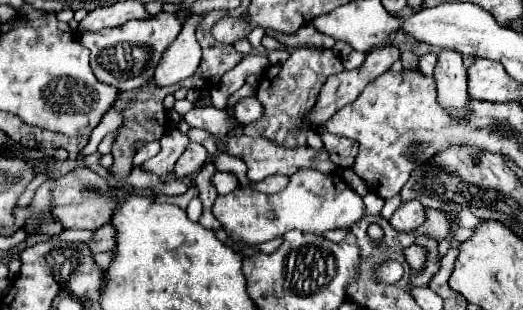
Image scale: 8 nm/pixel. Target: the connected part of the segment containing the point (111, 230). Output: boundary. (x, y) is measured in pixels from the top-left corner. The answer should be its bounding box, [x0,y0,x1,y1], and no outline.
[88,224,116,252]

